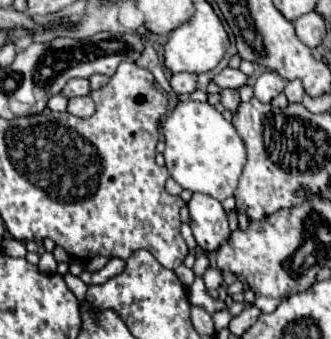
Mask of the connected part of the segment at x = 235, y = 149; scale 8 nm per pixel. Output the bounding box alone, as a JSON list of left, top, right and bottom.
[162,98,246,202]

